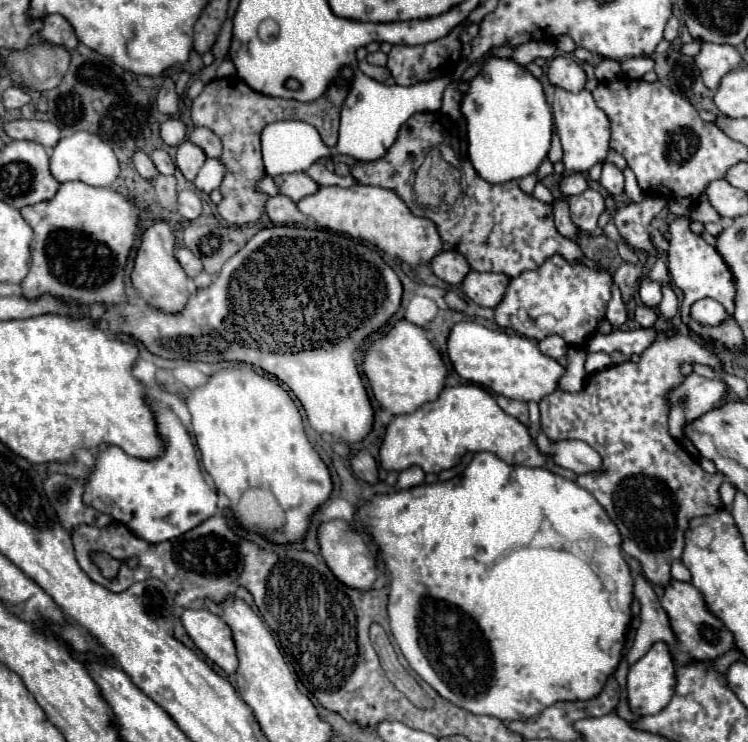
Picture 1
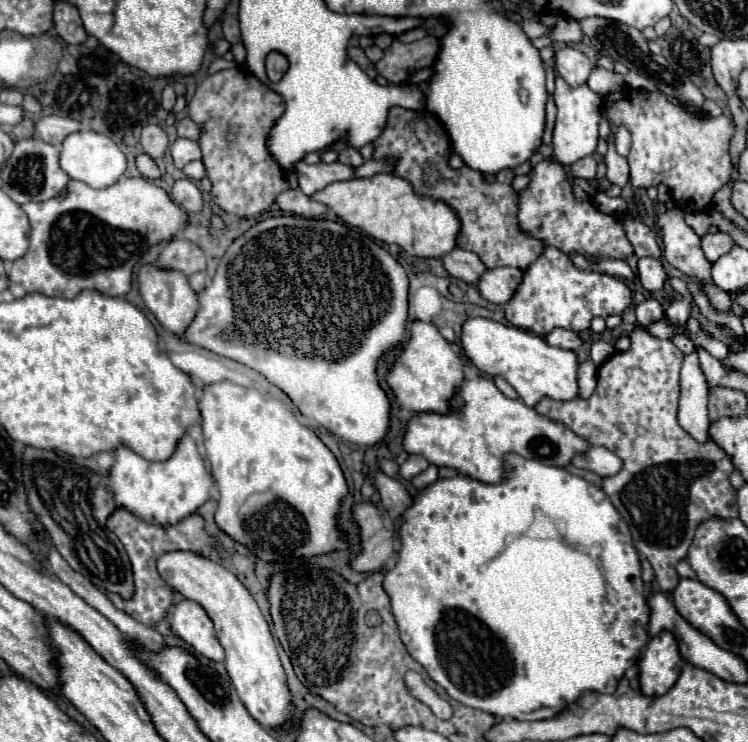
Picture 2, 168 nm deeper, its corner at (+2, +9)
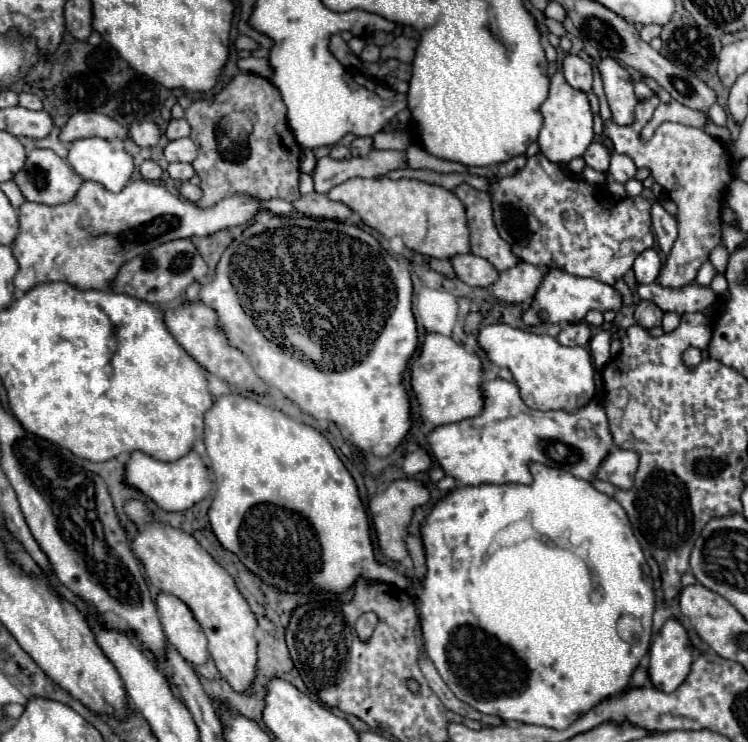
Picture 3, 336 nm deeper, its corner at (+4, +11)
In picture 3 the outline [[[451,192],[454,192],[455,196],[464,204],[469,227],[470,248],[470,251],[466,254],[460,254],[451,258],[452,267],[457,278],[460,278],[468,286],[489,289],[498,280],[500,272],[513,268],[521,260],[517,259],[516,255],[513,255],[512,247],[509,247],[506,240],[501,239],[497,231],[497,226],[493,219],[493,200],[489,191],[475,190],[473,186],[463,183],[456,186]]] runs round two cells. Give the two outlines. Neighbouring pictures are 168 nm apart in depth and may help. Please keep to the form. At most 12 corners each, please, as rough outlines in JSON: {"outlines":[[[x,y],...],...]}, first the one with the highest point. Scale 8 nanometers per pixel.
{"outlines":[[[463,183],[470,252],[498,273],[521,262],[497,231],[489,191]],[[470,251],[451,258],[457,278],[489,289],[499,277],[488,260]]]}

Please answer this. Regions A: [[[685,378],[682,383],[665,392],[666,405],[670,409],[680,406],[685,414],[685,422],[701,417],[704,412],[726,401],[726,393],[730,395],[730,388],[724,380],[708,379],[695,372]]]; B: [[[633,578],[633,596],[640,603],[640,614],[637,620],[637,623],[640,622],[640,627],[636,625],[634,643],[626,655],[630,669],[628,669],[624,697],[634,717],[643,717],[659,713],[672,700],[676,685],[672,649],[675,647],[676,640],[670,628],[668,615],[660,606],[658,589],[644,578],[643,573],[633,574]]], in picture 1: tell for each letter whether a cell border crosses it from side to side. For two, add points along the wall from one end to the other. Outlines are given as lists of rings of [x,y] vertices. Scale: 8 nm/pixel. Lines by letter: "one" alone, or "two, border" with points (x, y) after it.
A: one
B: two, border (671, 649), (664, 642), (655, 642), (630, 666)

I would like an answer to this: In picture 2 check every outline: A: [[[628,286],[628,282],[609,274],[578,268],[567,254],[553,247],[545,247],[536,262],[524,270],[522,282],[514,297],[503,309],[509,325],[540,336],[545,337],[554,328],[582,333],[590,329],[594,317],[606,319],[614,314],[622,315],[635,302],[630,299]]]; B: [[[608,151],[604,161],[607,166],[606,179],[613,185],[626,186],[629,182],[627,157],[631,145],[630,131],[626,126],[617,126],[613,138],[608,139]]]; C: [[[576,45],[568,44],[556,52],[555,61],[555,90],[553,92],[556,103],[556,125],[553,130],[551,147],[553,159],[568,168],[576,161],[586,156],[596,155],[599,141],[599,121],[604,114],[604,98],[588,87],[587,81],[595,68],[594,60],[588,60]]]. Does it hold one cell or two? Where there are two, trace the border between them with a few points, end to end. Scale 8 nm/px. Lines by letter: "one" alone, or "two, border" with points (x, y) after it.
A: one
B: two, border (613, 137), (614, 148), (622, 156), (626, 157)
C: two, border (556, 74), (569, 85), (586, 84)

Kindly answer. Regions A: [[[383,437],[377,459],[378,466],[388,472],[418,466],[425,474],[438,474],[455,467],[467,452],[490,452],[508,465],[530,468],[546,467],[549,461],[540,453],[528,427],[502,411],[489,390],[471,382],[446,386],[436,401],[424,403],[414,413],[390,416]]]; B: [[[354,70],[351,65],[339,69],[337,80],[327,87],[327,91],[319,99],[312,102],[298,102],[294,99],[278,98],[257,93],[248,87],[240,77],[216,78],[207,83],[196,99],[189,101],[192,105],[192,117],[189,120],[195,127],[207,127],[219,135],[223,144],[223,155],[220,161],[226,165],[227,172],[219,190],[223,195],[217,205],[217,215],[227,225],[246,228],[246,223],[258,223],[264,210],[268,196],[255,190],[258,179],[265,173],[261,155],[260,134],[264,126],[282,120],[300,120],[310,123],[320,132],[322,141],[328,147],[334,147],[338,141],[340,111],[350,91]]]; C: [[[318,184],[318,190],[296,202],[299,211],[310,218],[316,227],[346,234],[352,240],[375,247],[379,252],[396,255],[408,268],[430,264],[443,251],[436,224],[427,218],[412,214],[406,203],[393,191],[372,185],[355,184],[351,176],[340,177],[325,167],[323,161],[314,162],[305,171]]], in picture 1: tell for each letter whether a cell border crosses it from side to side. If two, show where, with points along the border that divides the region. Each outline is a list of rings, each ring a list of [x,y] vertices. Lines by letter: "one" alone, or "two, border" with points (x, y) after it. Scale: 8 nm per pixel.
A: one
B: one
C: two, border (355, 184), (349, 186), (340, 186), (338, 184), (319, 186)

